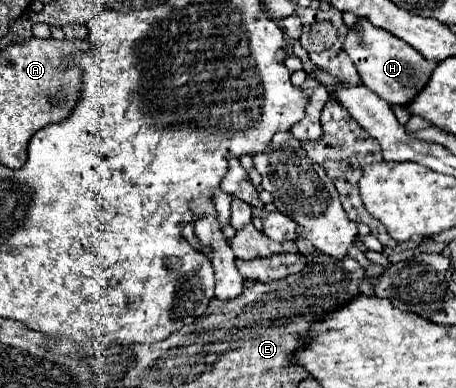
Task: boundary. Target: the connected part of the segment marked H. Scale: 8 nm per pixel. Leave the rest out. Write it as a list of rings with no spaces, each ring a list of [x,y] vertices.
[[[359,17],[357,23],[349,27],[343,51],[355,63],[363,85],[391,105],[407,105],[407,101],[411,101],[411,97],[415,97],[415,93],[427,83],[431,71],[437,65],[435,61],[427,61],[419,51],[415,51],[399,37],[371,25],[367,17]]]

